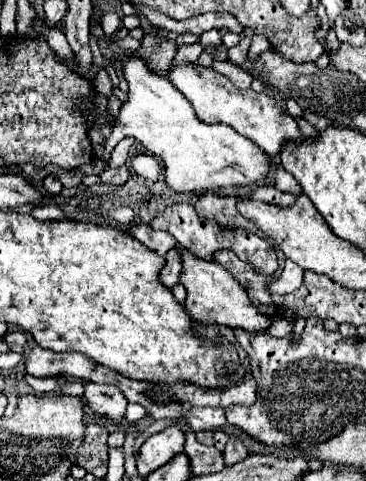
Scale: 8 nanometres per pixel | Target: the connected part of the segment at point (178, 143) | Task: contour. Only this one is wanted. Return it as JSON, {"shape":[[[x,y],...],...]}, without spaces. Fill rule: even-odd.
{"shape":[[[136,56],[122,58],[122,70],[128,82],[126,100],[114,122],[114,132],[106,142],[102,160],[106,162],[120,136],[132,136],[156,156],[166,174],[168,188],[176,192],[212,190],[222,186],[246,186],[264,180],[268,174],[268,156],[246,136],[240,136],[226,124],[204,124],[194,114],[190,102],[164,76],[158,76],[148,64]]]}

